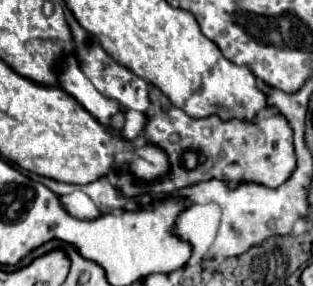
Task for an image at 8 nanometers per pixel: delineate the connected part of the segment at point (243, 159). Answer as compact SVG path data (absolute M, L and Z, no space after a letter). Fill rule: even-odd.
M156 86L150 90L150 110L148 110L148 124L146 124L146 142L158 146L166 152L170 162L170 174L154 182L138 182L134 174L120 172L118 176L110 176L110 182L124 194L124 196L138 196L142 192L150 192L154 196L160 194L174 194L176 190L196 184L200 180L208 180L212 176L222 178L222 170L228 164L238 164L244 170L246 182L258 182L268 188L280 186L292 174L296 166L294 146L292 146L292 130L288 128L286 118L276 114L272 108L258 112L250 122L242 120L222 120L216 114L210 118L190 118L184 110L176 108ZM196 152L200 154L200 164L194 170L186 170L182 166L182 154Z

